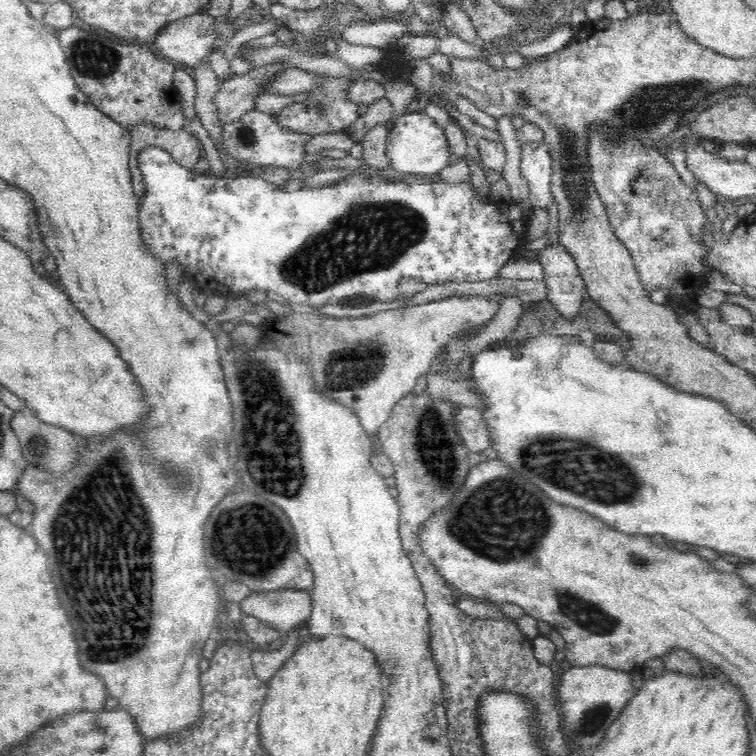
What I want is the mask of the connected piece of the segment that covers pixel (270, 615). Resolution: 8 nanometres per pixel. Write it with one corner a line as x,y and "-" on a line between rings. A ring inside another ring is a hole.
302,590
254,592
240,602
240,608
284,634
296,629
304,631
312,614
312,595

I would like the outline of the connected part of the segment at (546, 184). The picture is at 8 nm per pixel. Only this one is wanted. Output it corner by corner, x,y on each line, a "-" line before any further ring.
545,144
526,146
521,152
519,165
521,177
526,180
529,196
535,208
548,207
553,200
551,193
552,161

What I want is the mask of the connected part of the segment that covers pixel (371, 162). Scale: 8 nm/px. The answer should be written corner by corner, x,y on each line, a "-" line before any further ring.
382,123
374,126
368,134
364,136
363,151
361,159
369,168
384,170
390,167
388,155
386,154
388,140
388,125

